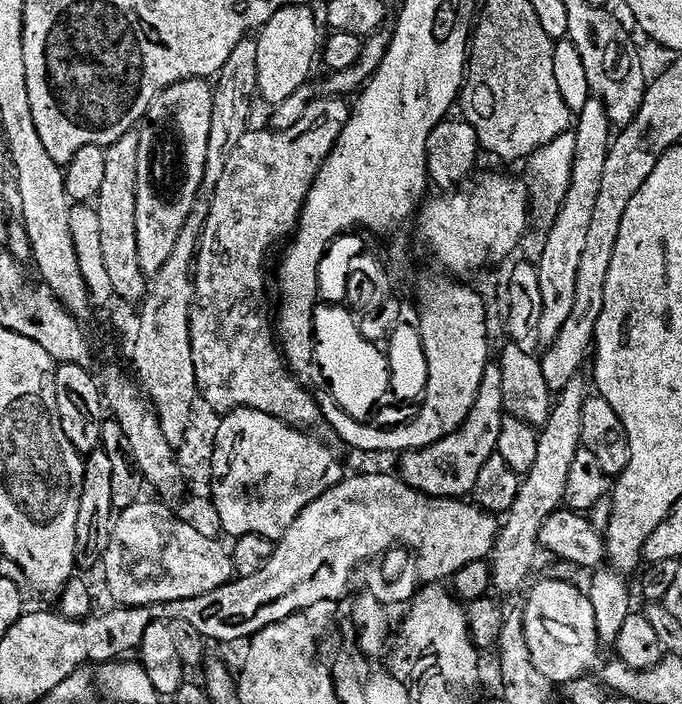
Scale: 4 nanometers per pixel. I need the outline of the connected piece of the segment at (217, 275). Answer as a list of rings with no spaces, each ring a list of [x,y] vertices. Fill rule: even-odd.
[[[321,95],[319,98],[313,98],[310,106],[306,106],[306,114],[290,126],[290,130],[273,132],[256,132],[249,130],[238,138],[238,142],[230,150],[230,158],[226,158],[226,170],[222,170],[222,178],[218,181],[218,186],[210,194],[210,203],[208,204],[208,217],[204,223],[204,234],[200,238],[200,248],[196,253],[194,263],[194,311],[190,318],[190,346],[194,354],[194,374],[196,375],[197,393],[210,402],[210,406],[217,409],[221,414],[227,414],[238,408],[249,408],[258,410],[262,414],[270,414],[282,422],[286,422],[291,428],[302,428],[305,430],[315,429],[315,424],[321,423],[320,401],[314,395],[311,396],[302,385],[299,384],[297,377],[291,368],[288,367],[287,360],[284,359],[284,353],[280,351],[278,337],[274,331],[274,316],[270,311],[268,313],[268,272],[264,269],[264,263],[268,260],[268,251],[279,242],[280,239],[291,237],[295,233],[300,223],[300,211],[304,208],[304,200],[310,194],[326,158],[334,150],[342,130],[346,126],[350,115],[350,104],[347,99]]]

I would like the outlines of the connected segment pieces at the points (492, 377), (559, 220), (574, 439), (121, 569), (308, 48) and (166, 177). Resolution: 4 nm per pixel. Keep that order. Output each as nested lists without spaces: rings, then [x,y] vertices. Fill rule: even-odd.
[[[490,362],[484,371],[482,386],[476,391],[476,401],[462,426],[454,434],[434,442],[429,448],[413,448],[399,457],[400,469],[398,475],[414,490],[424,492],[428,496],[441,496],[447,500],[467,497],[478,482],[478,473],[486,466],[486,458],[497,455],[498,434],[505,418],[504,403],[502,402],[502,370],[499,363]]]
[[[589,98],[586,106],[574,120],[574,162],[572,177],[568,183],[566,194],[560,201],[560,208],[547,225],[548,237],[544,240],[544,249],[540,252],[540,260],[536,264],[538,274],[538,290],[542,290],[542,318],[538,318],[538,330],[535,339],[547,346],[558,338],[562,326],[566,326],[566,318],[570,318],[570,310],[574,308],[575,282],[578,280],[578,265],[582,258],[586,237],[590,231],[590,221],[594,215],[594,206],[598,202],[598,193],[602,186],[602,173],[606,167],[606,154],[614,139],[614,129],[608,121],[606,106],[595,98]]]
[[[573,378],[555,397],[550,418],[543,428],[539,429],[538,458],[534,458],[534,466],[521,479],[518,498],[514,498],[514,506],[503,517],[500,533],[496,535],[496,544],[492,547],[490,567],[492,569],[492,588],[500,592],[516,592],[524,583],[529,583],[528,575],[536,564],[536,552],[541,551],[540,530],[542,522],[550,518],[550,514],[561,511],[566,492],[566,478],[570,476],[570,466],[582,446],[582,422],[580,406],[586,399],[586,391]]]
[[[155,503],[135,504],[123,509],[115,517],[108,539],[108,549],[102,557],[104,580],[108,583],[109,594],[117,600],[115,603],[125,608],[146,607],[148,604],[197,598],[202,594],[210,594],[210,590],[218,590],[218,586],[231,584],[234,573],[229,549],[223,548],[218,542],[220,540],[213,538],[208,532],[195,529],[194,526],[180,520],[167,503]]]
[[[311,7],[302,8],[283,8],[266,22],[266,26],[258,33],[258,96],[262,101],[265,100],[268,106],[275,106],[286,102],[294,90],[305,87],[309,83],[308,75],[312,72],[312,63],[317,63],[318,49],[322,44],[322,32],[316,25],[316,16],[310,10]]]
[[[204,78],[179,80],[176,84],[156,93],[139,125],[138,210],[136,211],[138,262],[145,276],[149,278],[158,274],[158,270],[162,270],[162,265],[166,263],[166,258],[170,258],[170,250],[174,250],[174,242],[178,242],[178,234],[182,234],[182,226],[186,226],[188,215],[196,207],[198,197],[201,195],[200,187],[206,170],[206,146],[210,146],[210,118],[214,114],[212,89],[213,85]]]

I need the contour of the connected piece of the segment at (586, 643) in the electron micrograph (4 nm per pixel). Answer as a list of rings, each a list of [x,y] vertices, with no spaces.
[[[547,578],[541,584],[531,585],[532,593],[528,601],[523,601],[524,636],[529,646],[530,658],[539,674],[544,674],[553,686],[563,686],[572,680],[587,677],[596,664],[596,648],[600,644],[598,630],[594,622],[594,606],[590,606],[587,591],[575,588],[575,583],[567,580]]]

